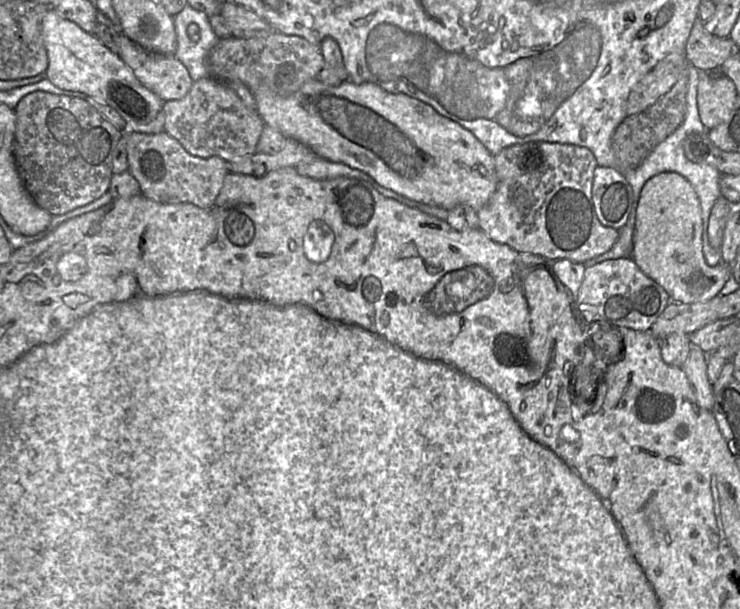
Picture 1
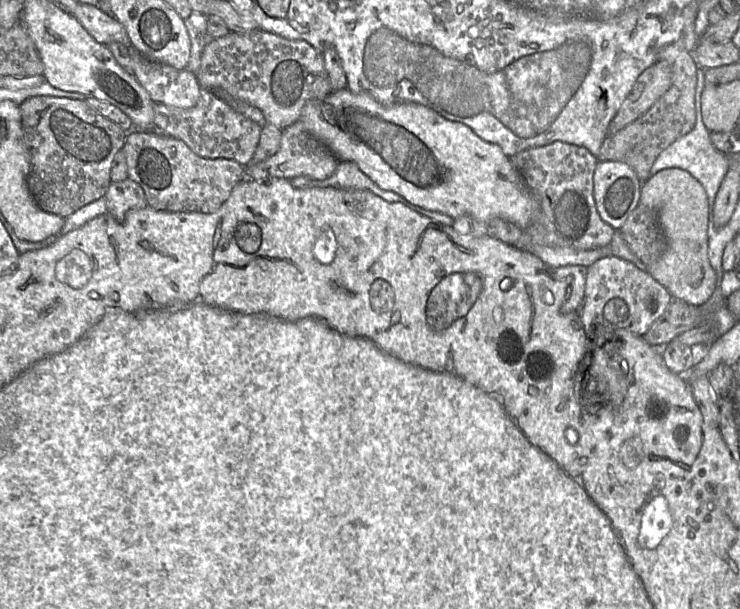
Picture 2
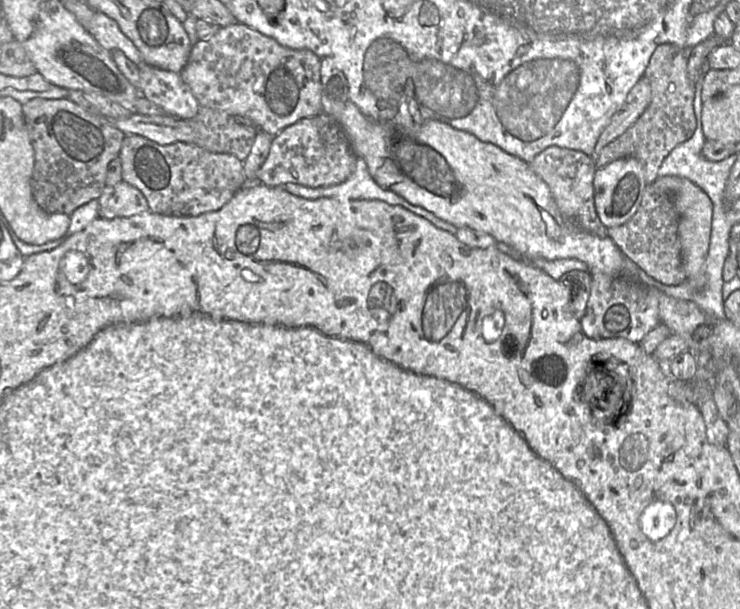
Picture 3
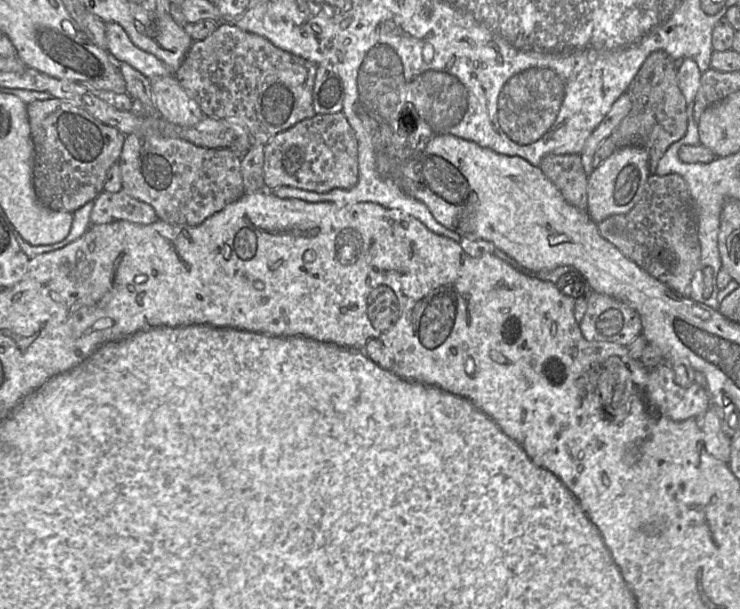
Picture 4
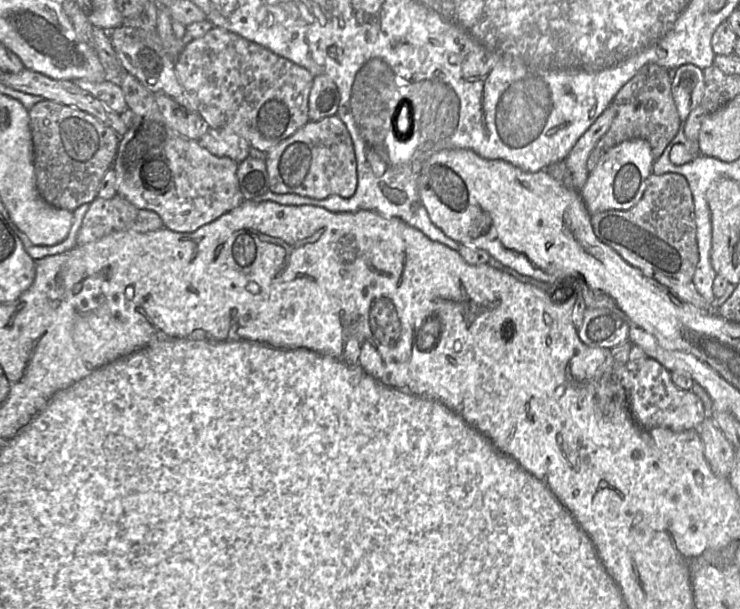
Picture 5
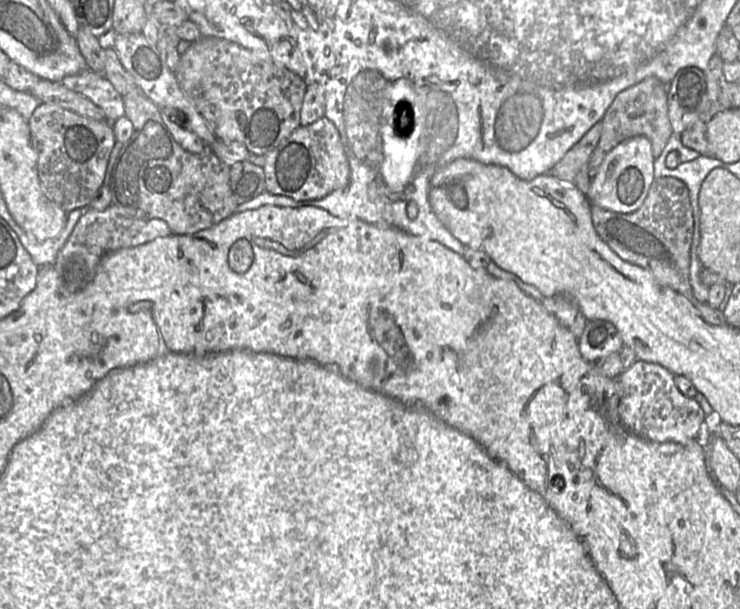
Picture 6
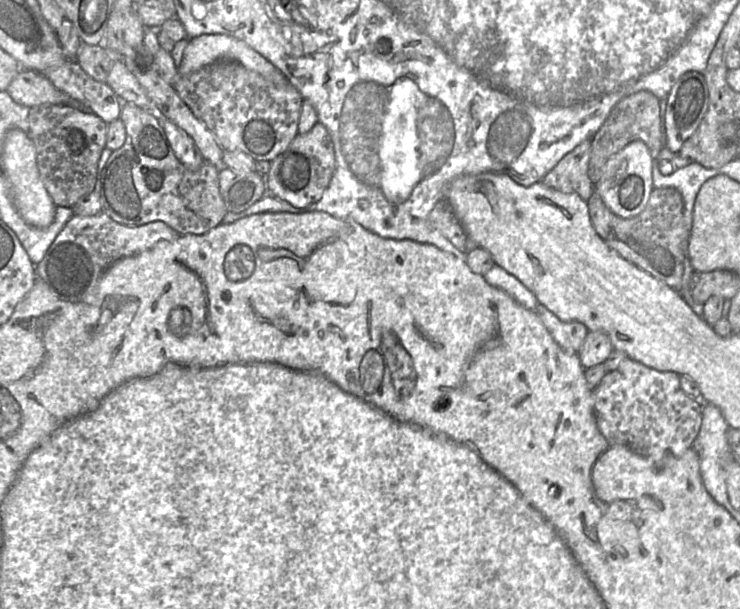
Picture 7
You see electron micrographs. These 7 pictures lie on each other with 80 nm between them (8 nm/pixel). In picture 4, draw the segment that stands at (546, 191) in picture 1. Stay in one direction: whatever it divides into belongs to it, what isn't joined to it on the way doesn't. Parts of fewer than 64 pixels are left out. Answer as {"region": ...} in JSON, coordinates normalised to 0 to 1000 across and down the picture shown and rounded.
{"region":[[[742,253],[731,263],[727,274],[769,335],[793,346],[796,289],[791,284],[782,253]]]}

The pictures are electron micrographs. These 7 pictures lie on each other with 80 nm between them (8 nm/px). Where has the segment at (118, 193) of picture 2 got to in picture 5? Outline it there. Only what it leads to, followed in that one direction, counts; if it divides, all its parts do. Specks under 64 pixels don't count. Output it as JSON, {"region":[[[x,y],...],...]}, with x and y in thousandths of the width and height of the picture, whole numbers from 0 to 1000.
{"region":[[[161,320],[151,327],[130,323],[112,358],[103,402],[131,396],[158,379],[199,383],[220,373],[214,351],[188,343]]]}

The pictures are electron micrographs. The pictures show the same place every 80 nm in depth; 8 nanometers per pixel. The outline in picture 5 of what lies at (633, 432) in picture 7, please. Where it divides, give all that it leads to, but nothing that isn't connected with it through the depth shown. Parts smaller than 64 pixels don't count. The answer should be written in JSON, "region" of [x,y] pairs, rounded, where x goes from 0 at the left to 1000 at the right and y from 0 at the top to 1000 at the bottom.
{"region":[[[876,588],[866,594],[849,593],[845,599],[851,608],[850,626],[853,627],[849,670],[865,700],[896,701],[912,709],[945,703],[957,681],[949,658],[934,640],[915,635],[907,622],[907,611],[892,594]]]}

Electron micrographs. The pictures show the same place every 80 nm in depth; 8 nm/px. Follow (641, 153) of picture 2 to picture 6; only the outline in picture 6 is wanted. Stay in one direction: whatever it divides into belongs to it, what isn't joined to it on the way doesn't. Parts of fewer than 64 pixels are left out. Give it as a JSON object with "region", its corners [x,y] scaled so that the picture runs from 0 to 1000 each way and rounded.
{"region":[[[885,126],[869,133],[838,151],[815,194],[809,232],[799,253],[795,268],[795,287],[801,294],[818,256],[835,236],[859,223],[870,223],[880,233],[884,261],[889,259],[909,220],[903,189],[901,140]]]}

